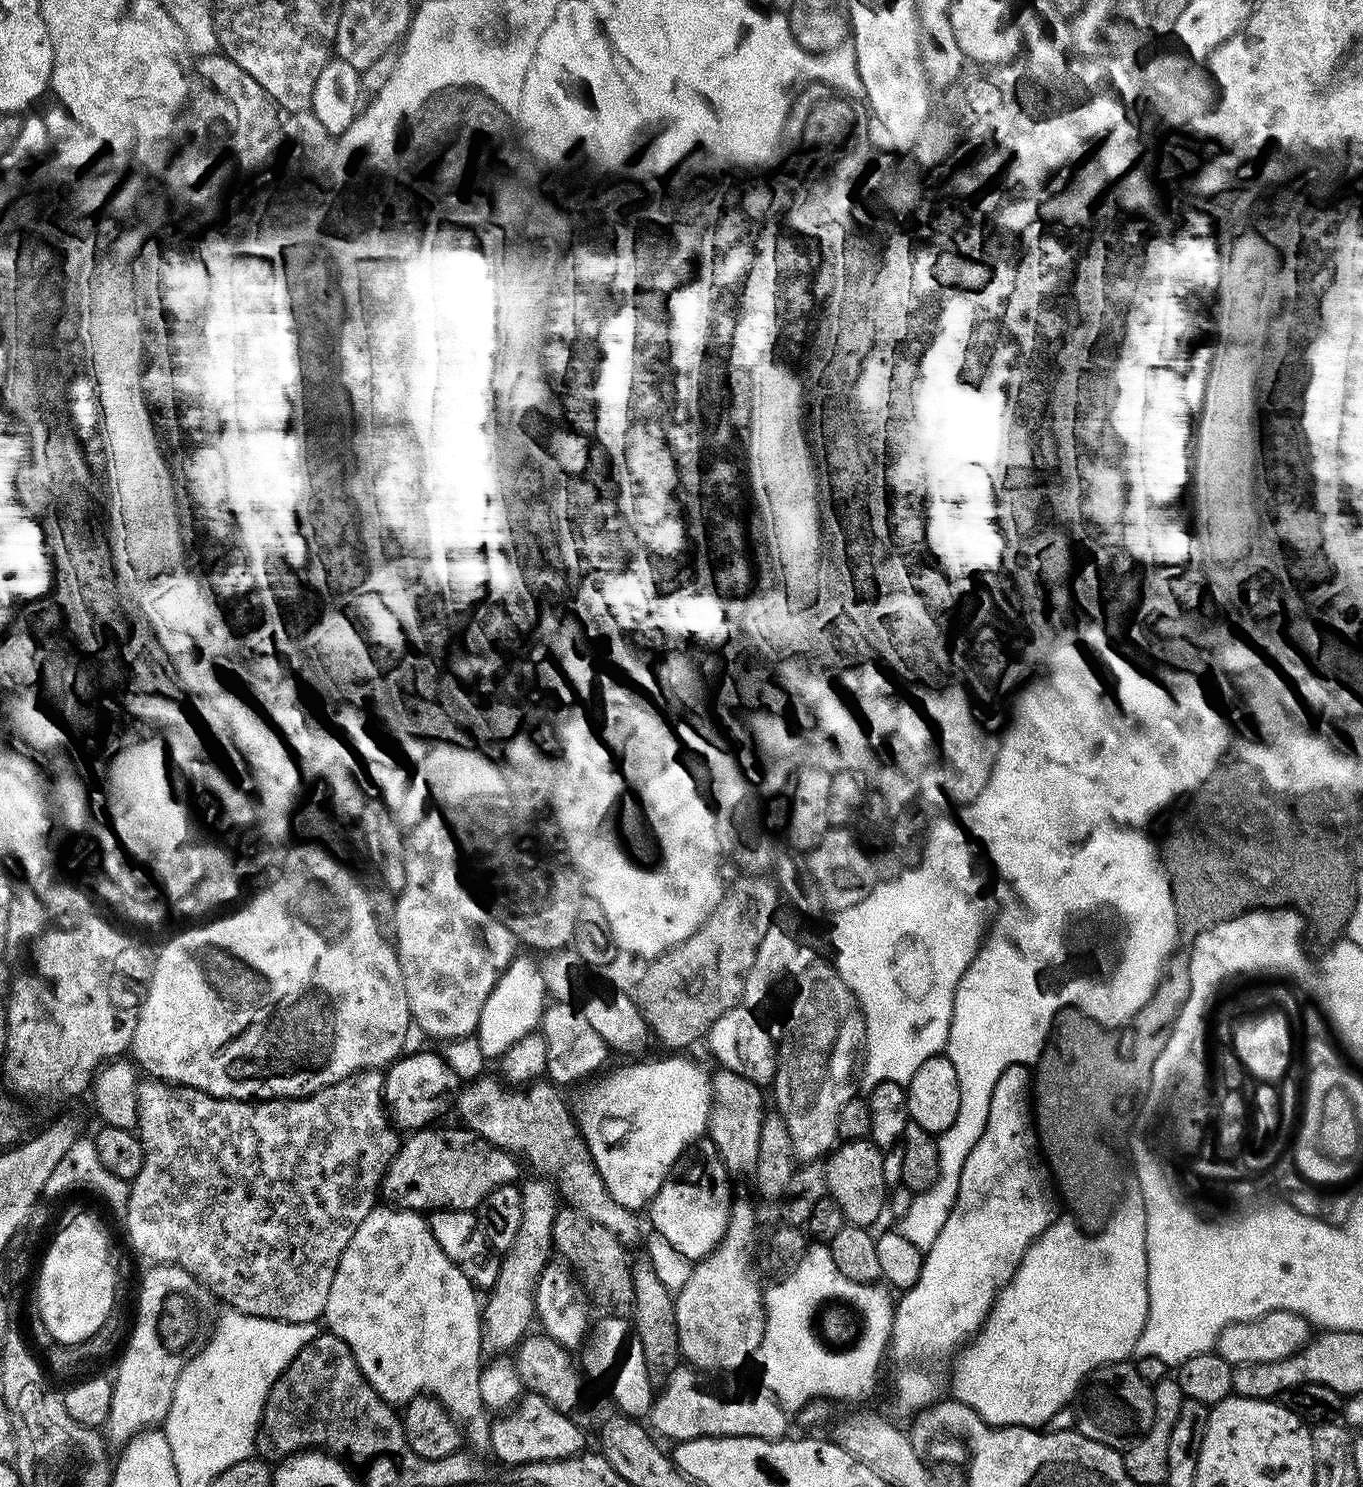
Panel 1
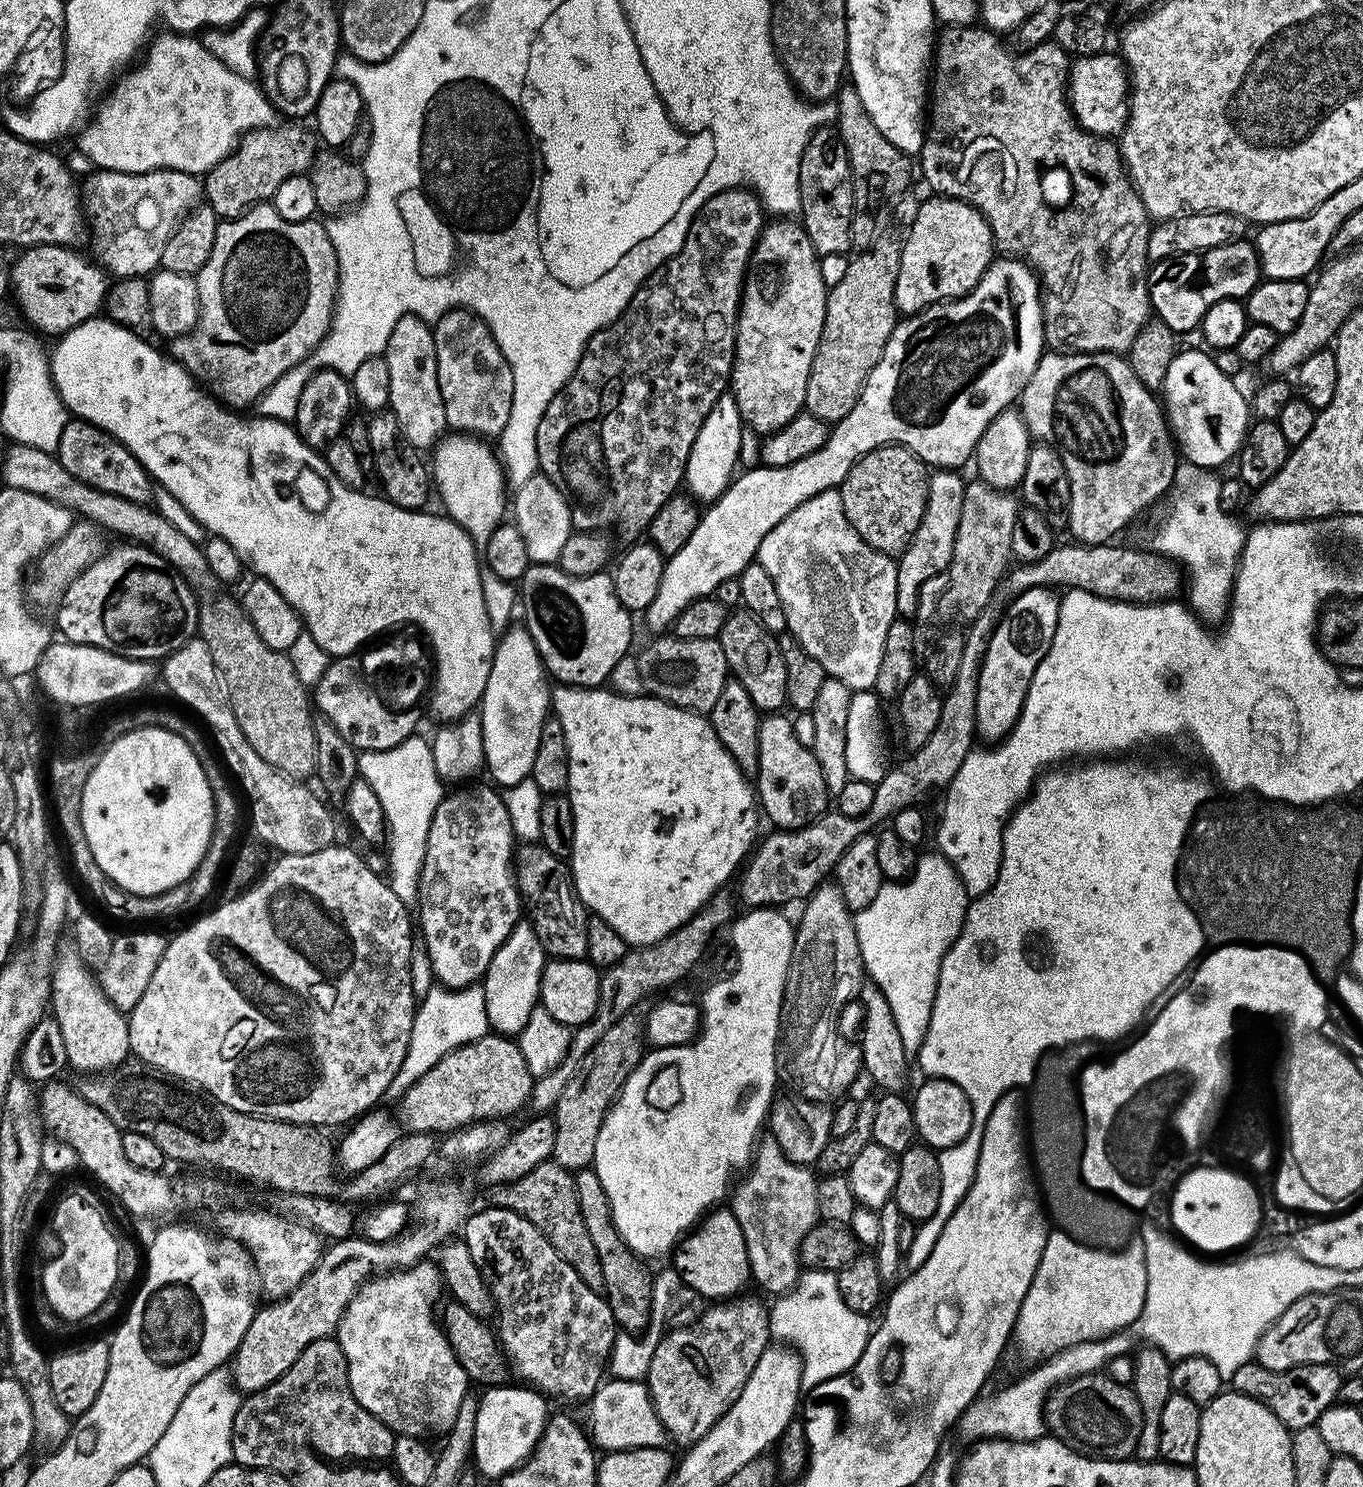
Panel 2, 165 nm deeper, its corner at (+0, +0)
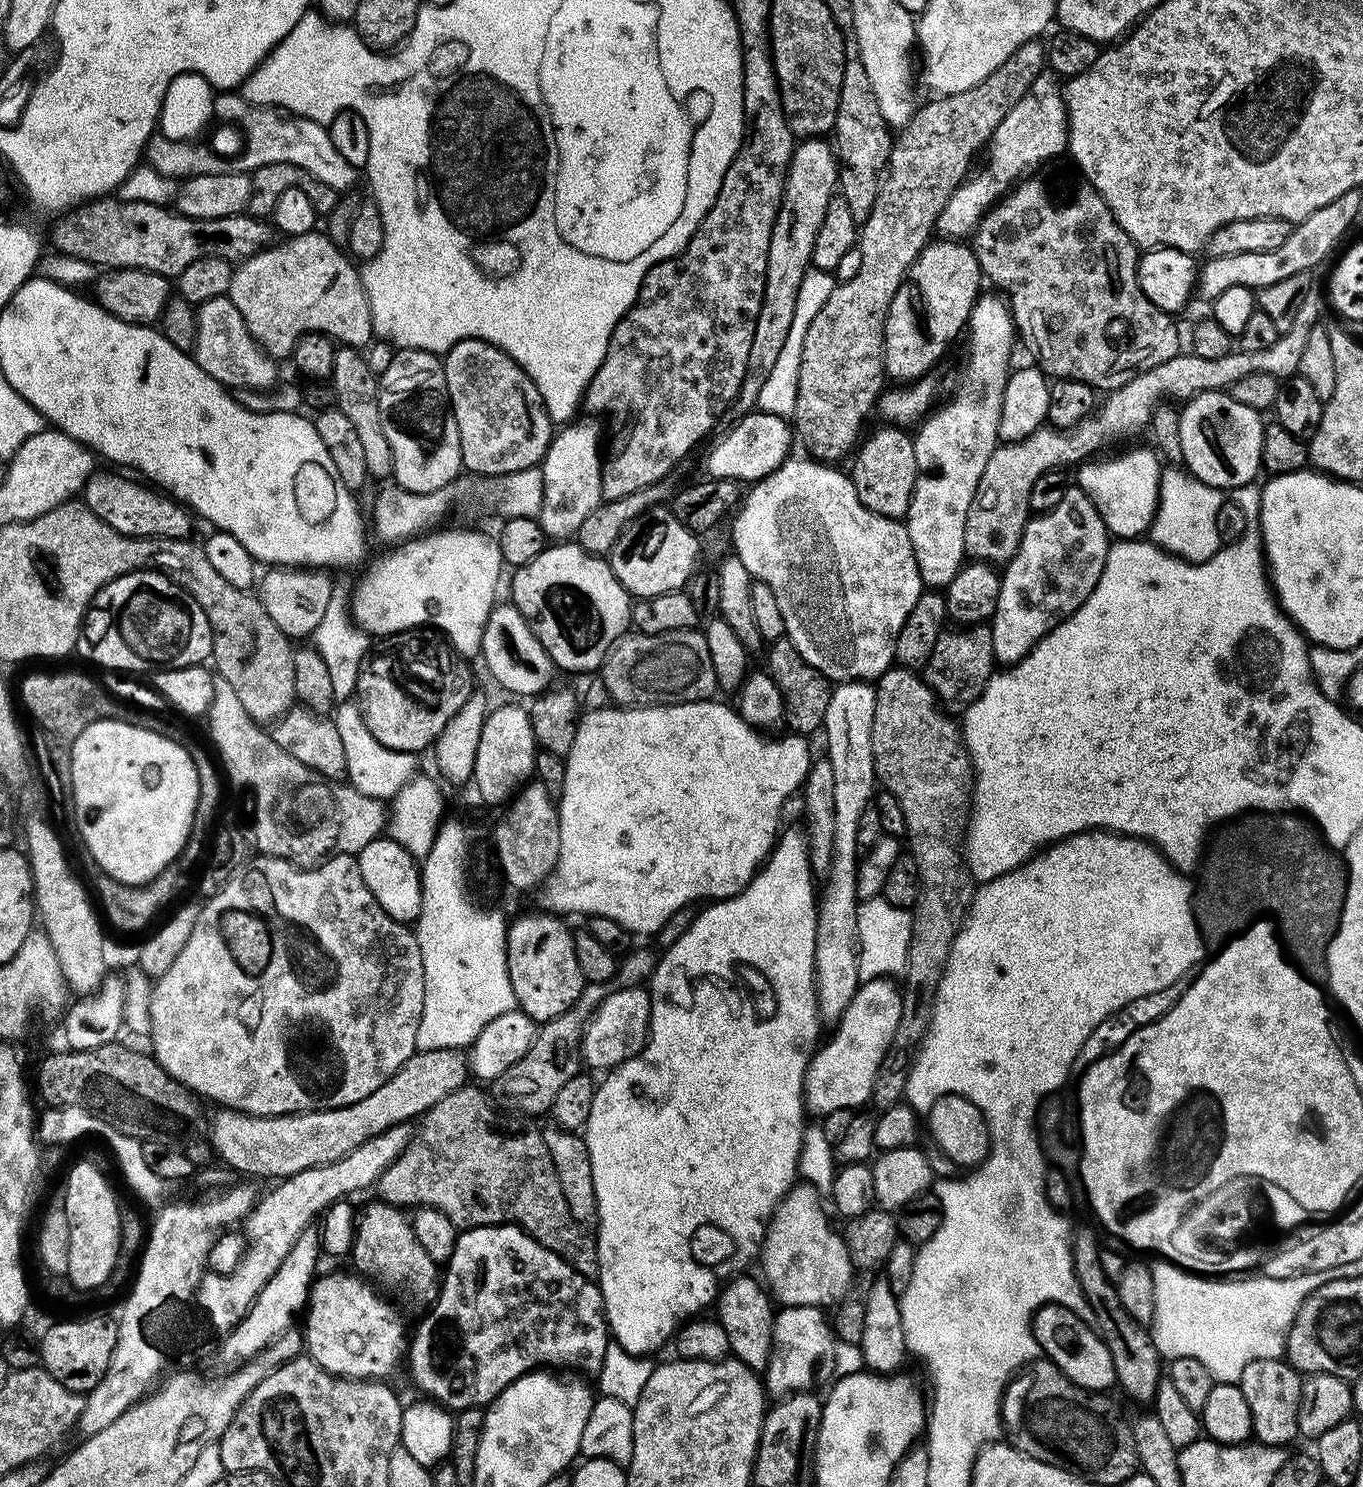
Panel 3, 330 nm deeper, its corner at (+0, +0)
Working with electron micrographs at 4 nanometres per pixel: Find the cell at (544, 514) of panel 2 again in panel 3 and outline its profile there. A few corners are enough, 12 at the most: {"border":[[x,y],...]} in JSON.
{"border":[[592,424],[555,433],[542,461],[545,537],[575,537],[602,503]]}

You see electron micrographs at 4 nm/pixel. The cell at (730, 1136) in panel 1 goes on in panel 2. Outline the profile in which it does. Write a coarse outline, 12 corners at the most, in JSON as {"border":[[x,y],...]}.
{"border":[[771,1134],[730,1207],[757,1280],[787,1293],[820,1220],[817,1173]]}

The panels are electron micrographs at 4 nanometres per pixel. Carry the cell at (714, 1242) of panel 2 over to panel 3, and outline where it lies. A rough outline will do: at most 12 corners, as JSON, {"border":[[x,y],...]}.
{"border":[[740,1274],[718,1293],[731,1355],[768,1367],[777,1309],[759,1279]]}

